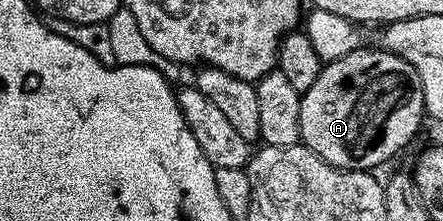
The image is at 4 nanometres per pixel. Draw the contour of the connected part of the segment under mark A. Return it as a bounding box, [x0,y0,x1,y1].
[301,49,426,171]

